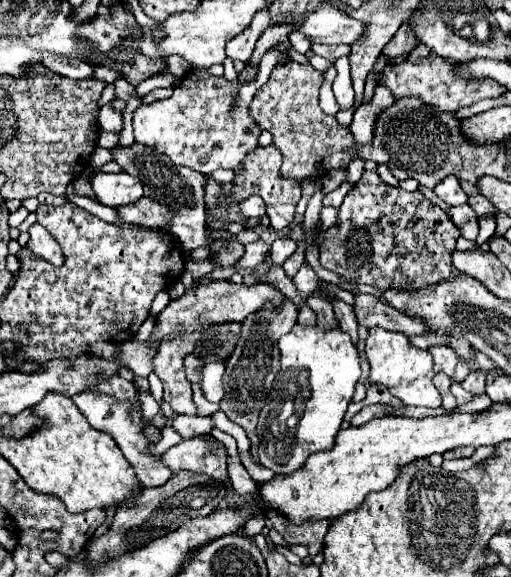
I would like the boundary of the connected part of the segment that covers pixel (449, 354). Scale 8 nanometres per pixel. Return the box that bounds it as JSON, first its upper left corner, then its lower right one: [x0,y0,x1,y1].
[429,346,459,378]

